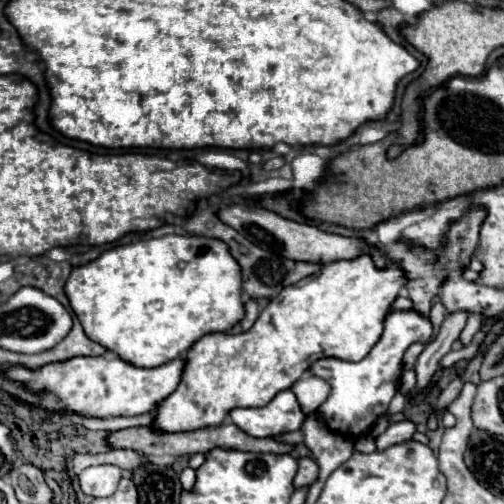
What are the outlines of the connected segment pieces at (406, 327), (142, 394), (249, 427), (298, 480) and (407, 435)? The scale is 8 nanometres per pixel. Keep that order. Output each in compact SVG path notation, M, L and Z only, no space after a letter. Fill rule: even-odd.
M396 310L386 316L384 334L376 346L360 362L346 362L338 358L322 358L310 366L310 374L326 380L330 384L330 394L324 404L318 406L318 416L326 426L350 440L368 436L372 424L388 412L390 400L398 390L398 380L402 374L402 356L414 342L428 342L432 338L432 324L428 318L414 310Z
M106 354L106 356L88 356L88 358L72 358L68 362L56 362L56 364L46 364L40 370L28 370L24 366L12 366L6 370L6 376L10 380L22 380L28 386L30 394L38 392L52 392L58 394L60 402L82 416L96 416L96 418L110 418L110 416L136 416L144 412L154 412L158 404L168 398L176 388L178 382L182 380L182 370L186 366L186 358L176 358L172 362L166 362L166 366L156 366L156 368L136 368L134 364L128 364L116 354Z
M292 390L278 392L262 408L234 408L228 416L242 432L254 438L298 430L306 418Z
M300 458L298 460L298 472L294 478L294 486L310 486L318 478L318 464L312 458Z
M404 420L404 422L392 422L378 438L376 438L376 446L378 450L384 450L392 444L400 444L400 442L406 442L412 438L412 434L416 432L416 424L410 422L410 420Z

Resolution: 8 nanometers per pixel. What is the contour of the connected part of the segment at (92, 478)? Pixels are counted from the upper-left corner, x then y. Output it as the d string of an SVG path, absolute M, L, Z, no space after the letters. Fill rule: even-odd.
M100 464L100 466L88 466L86 470L82 470L78 476L78 482L84 494L94 498L104 498L114 494L122 476L124 472L118 466Z

